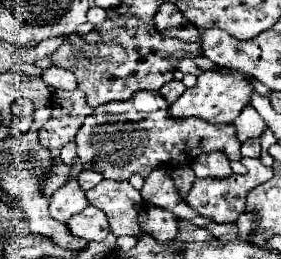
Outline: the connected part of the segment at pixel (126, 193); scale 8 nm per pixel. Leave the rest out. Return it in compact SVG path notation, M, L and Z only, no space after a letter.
M102 180L96 188L86 192L88 204L104 210L110 222L110 230L116 236L140 234L138 214L144 208L144 200L136 188L128 182L110 182Z

